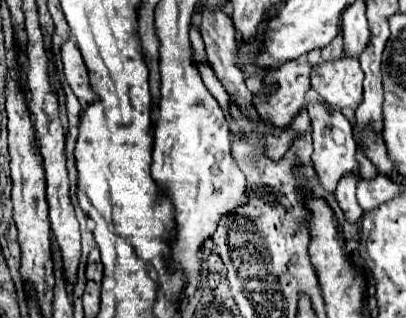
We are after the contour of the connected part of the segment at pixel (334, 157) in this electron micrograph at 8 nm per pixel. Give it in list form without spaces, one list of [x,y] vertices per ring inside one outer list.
[[[309,105],[309,115],[311,115],[311,129],[313,129],[313,163],[315,171],[319,175],[319,181],[327,191],[335,191],[339,177],[345,173],[359,173],[357,161],[355,161],[355,141],[353,141],[353,127],[351,123],[343,117],[341,111],[333,109],[327,111],[323,105]]]

